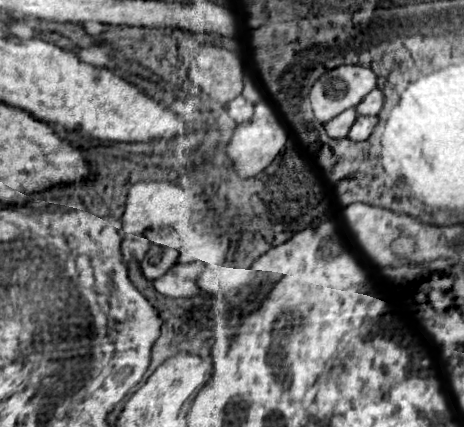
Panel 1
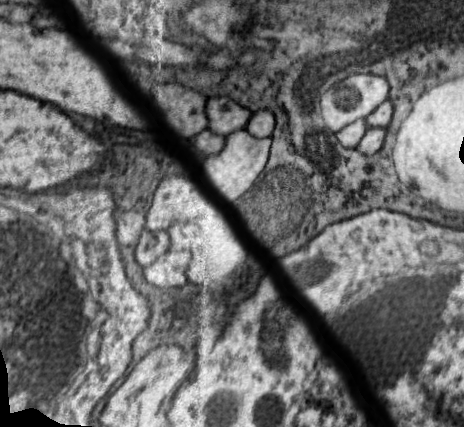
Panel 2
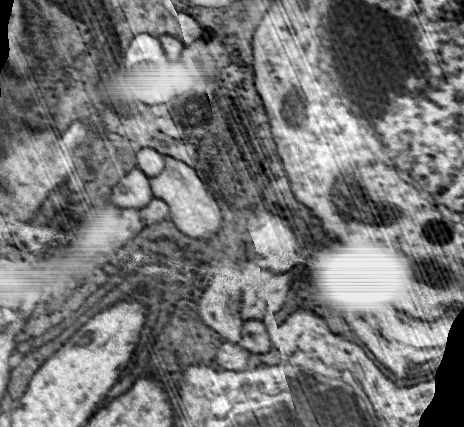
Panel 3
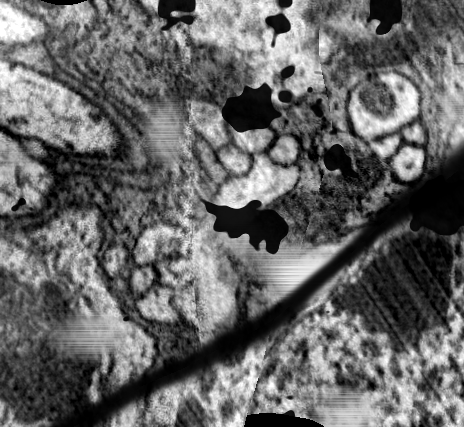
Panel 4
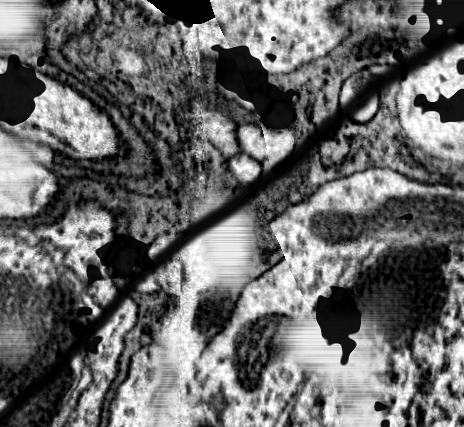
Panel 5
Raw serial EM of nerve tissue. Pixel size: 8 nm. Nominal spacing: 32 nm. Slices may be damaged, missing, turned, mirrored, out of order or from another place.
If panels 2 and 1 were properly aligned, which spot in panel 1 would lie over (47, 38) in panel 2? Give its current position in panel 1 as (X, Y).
(18, 45)

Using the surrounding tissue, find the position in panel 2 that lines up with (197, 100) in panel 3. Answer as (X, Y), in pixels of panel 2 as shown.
(333, 155)

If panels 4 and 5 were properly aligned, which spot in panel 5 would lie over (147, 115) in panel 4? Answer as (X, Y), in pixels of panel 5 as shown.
(159, 123)

